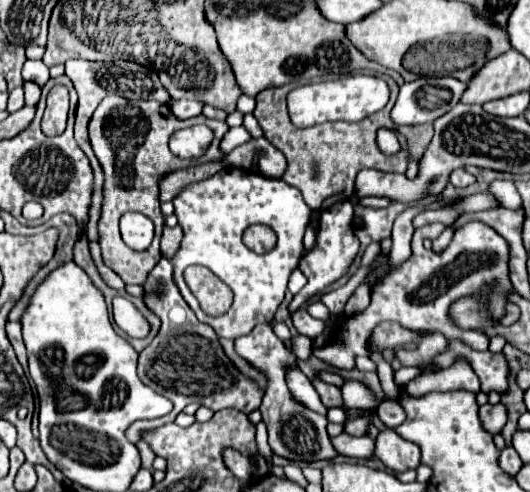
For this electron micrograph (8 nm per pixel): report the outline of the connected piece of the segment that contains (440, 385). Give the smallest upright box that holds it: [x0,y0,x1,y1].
[404,358,480,398]

